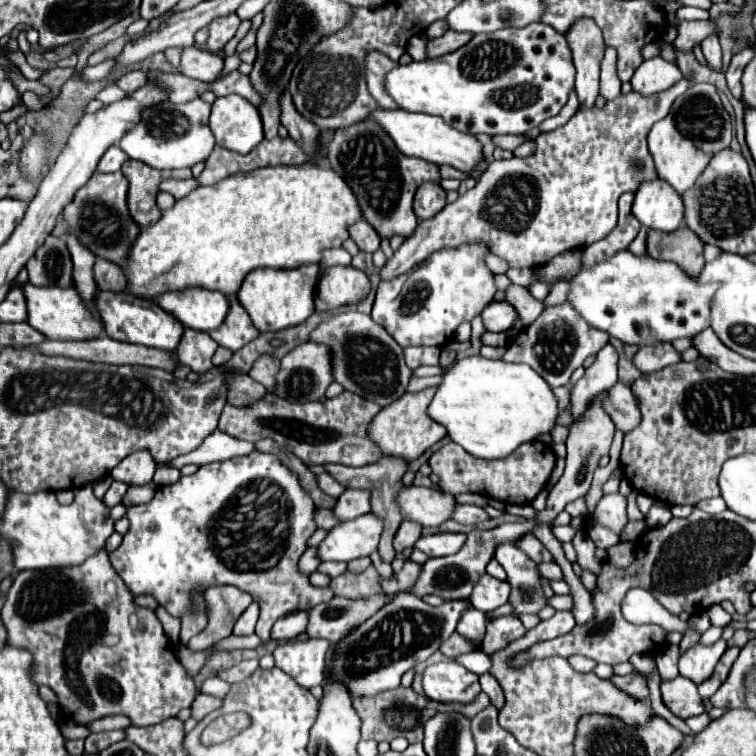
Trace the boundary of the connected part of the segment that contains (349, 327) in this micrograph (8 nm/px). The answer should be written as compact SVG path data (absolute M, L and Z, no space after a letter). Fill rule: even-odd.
M344 312L328 318L310 334L310 340L330 346L334 380L346 390L380 406L392 404L406 392L412 370L404 362L404 350L384 332L382 326L374 324L370 316L360 312Z

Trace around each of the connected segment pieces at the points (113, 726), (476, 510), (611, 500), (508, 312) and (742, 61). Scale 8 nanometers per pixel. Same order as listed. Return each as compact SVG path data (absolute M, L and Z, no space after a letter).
M106 716L106 718L96 720L88 728L92 732L104 732L104 730L118 730L118 728L128 728L128 726L130 726L130 720L126 716Z
M458 504L456 510L454 510L454 520L460 522L460 524L472 524L474 526L474 524L490 520L490 516L480 506L462 506L462 504Z
M622 494L604 496L594 510L594 518L598 520L598 524L616 532L622 538L624 526L628 524L628 520L626 520L626 498Z
M494 300L484 308L482 320L484 320L486 330L490 330L490 332L506 332L518 320L518 312L514 310L514 306L510 302L506 302L506 300L496 302Z
M738 50L730 64L728 64L728 70L726 70L726 84L728 84L728 90L732 92L734 98L742 98L742 84L740 84L740 78L742 78L742 72L746 68L746 64L752 60L754 56L754 50Z

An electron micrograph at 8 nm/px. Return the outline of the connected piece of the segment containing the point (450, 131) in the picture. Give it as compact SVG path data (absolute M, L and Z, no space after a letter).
M376 110L370 114L372 120L382 124L382 128L390 134L390 138L396 142L398 150L406 156L416 156L432 164L448 164L464 174L472 174L486 158L482 152L482 144L474 134L458 132L456 128L450 128L442 118L430 116L430 114L416 114L406 110Z

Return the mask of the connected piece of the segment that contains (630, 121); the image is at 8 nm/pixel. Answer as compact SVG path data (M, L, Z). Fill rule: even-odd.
M682 78L678 84L656 96L646 98L638 92L630 92L606 102L606 106L600 110L578 110L574 118L570 118L562 128L542 132L536 138L538 148L532 156L490 162L474 188L462 194L454 204L446 204L446 208L440 210L434 218L422 220L416 226L414 234L402 242L402 246L380 270L380 280L392 280L408 272L414 264L426 260L432 252L444 246L458 246L462 242L488 242L492 252L508 260L512 268L540 268L566 250L586 248L592 242L604 238L616 226L620 194L636 192L640 182L656 178L654 162L646 146L646 136L654 122L668 114L672 102L686 92L690 82L690 78Z

